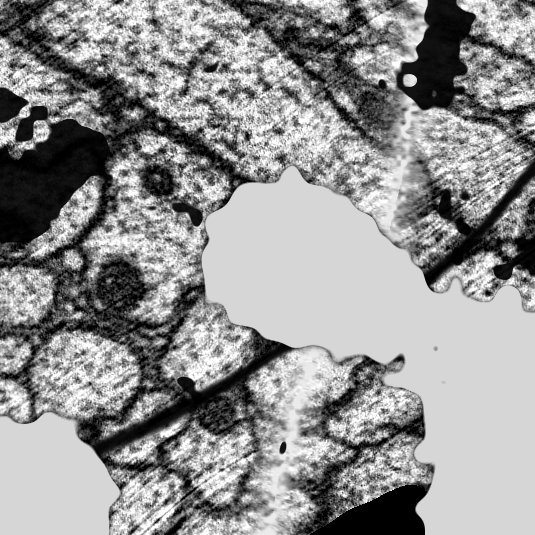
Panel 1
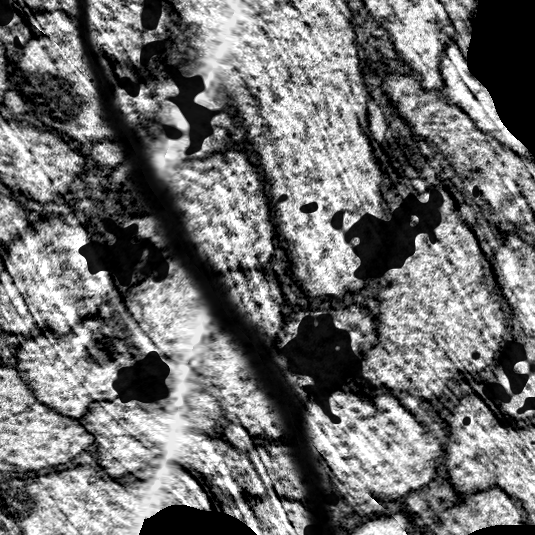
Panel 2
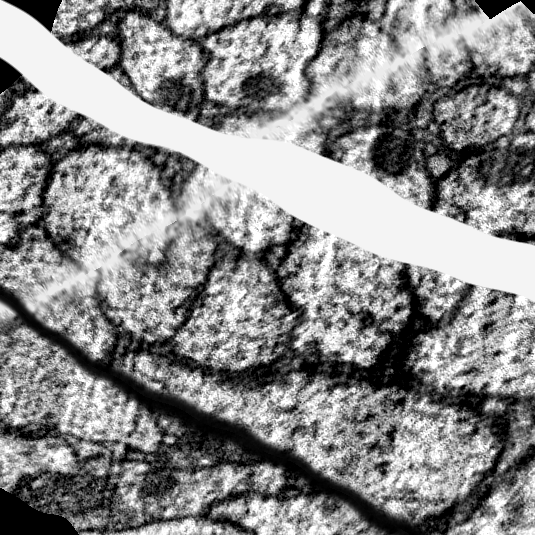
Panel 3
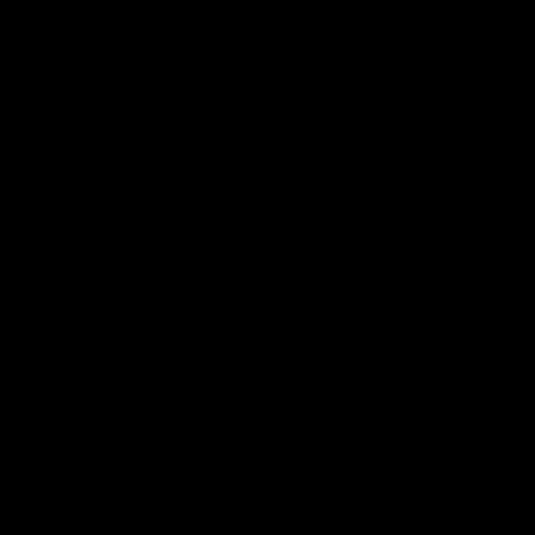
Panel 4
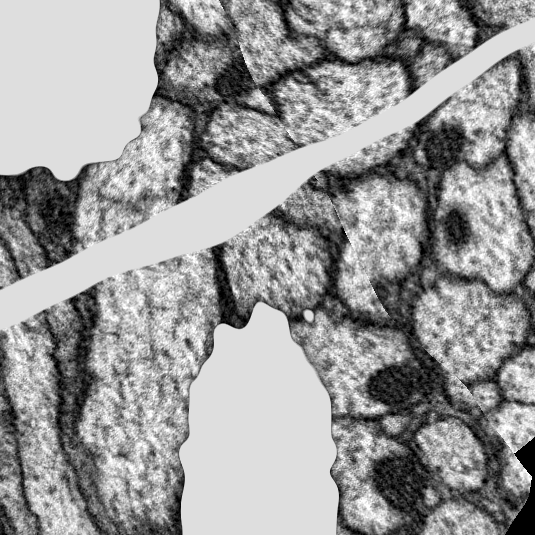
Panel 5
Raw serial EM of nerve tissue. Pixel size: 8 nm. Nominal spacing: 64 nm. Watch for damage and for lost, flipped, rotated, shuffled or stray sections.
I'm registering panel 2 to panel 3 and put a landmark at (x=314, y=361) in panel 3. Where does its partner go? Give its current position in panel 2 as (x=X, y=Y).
(x=229, y=123)

